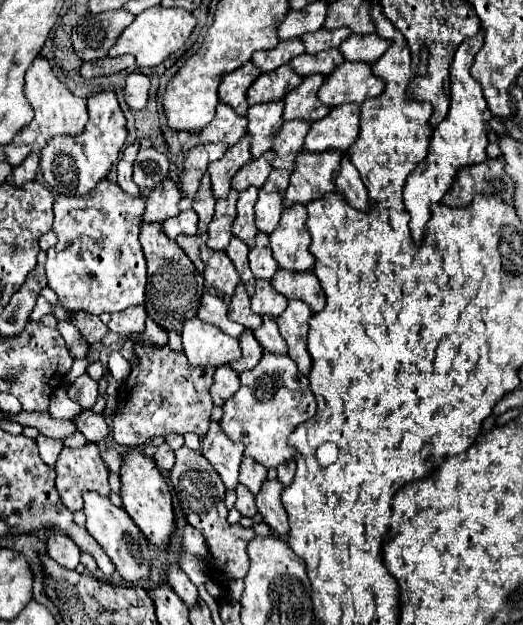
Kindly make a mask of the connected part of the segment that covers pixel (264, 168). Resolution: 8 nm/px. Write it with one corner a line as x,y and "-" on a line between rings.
265,153
261,155
261,159
251,159
245,167
241,167
241,171
233,177
231,181
231,189
241,193
243,189
247,187
263,187
267,175
271,173
271,159
273,159
273,153

